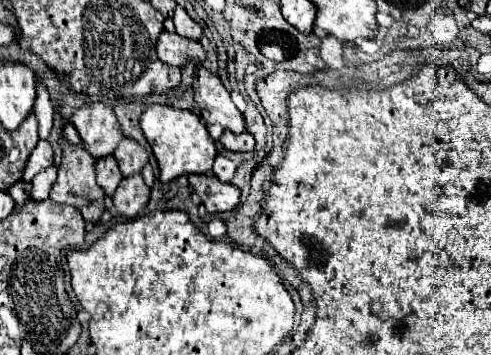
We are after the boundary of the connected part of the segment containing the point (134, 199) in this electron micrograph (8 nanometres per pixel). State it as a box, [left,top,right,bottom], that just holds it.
[113,173,149,219]

